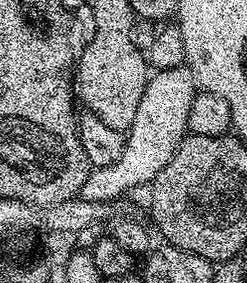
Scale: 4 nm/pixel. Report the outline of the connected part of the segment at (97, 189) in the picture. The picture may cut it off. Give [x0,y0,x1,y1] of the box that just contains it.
[78,65,197,205]

